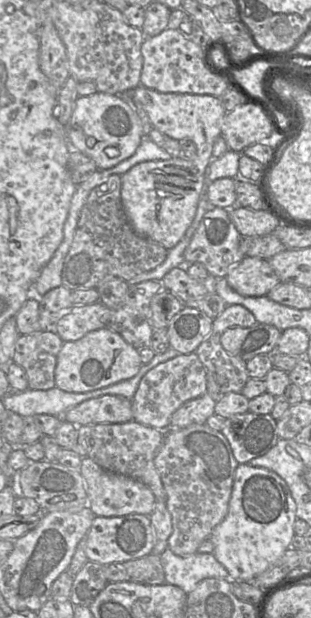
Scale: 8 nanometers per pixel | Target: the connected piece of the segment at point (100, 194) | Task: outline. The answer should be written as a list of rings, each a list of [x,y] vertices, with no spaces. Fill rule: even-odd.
[[[111,175],[91,191],[81,210],[73,241],[61,272],[62,285],[70,291],[96,288],[106,277],[116,277],[128,281],[141,273],[155,269],[167,257],[168,249],[140,236],[131,227],[122,205],[121,185],[121,175]]]

